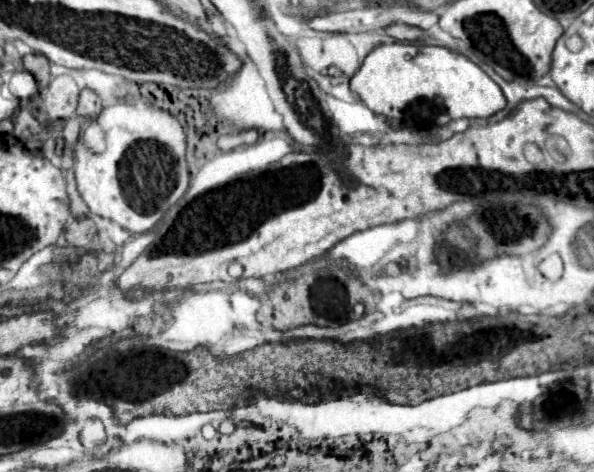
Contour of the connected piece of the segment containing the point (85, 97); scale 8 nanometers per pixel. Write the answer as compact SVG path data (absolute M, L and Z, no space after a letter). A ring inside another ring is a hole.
M82 90L80 98L78 98L78 116L88 116L88 118L96 118L102 110L102 100L94 90Z

